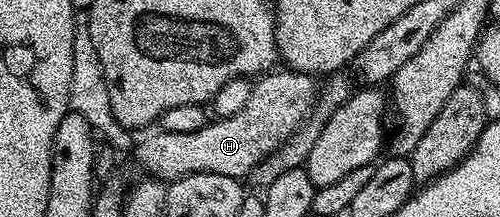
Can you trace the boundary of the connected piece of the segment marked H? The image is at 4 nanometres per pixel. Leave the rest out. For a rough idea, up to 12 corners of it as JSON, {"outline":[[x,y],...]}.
{"outline":[[288,68],[253,82],[235,116],[136,143],[158,180],[245,180],[318,99]]}

